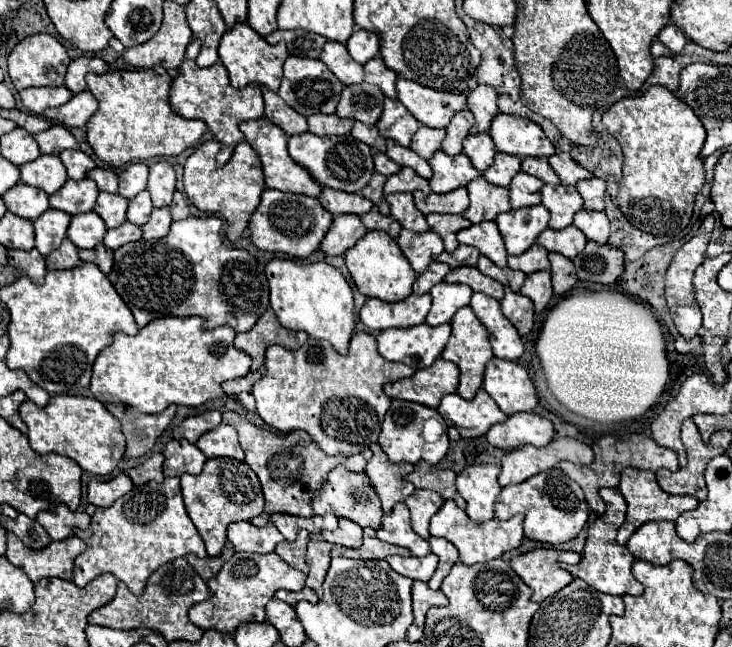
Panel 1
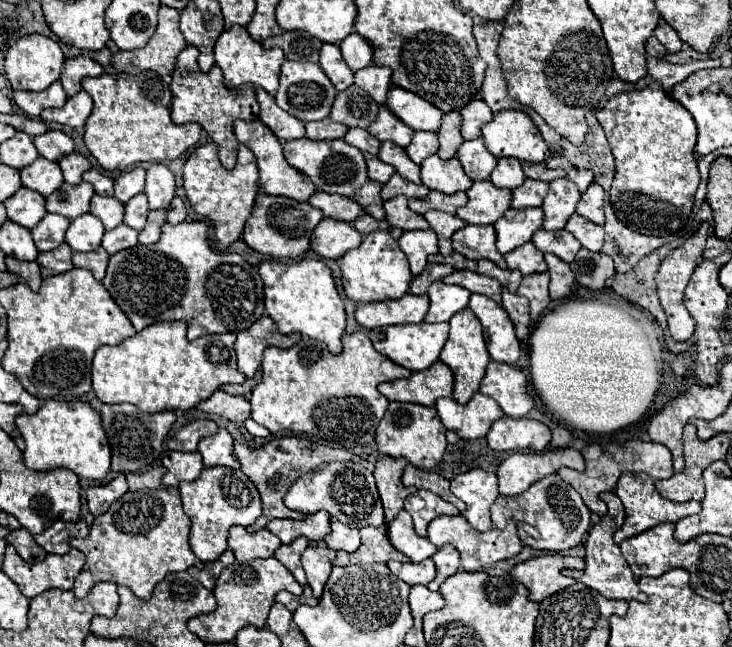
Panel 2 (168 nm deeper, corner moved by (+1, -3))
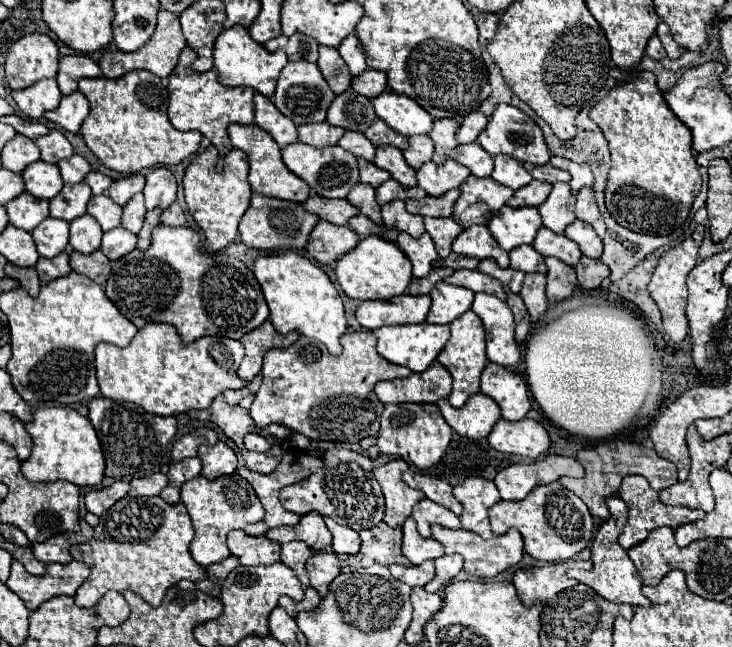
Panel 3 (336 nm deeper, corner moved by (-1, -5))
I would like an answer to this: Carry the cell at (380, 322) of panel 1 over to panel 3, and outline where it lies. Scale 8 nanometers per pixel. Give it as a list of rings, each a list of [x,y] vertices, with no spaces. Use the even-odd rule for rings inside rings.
[[[400,294],[392,300],[364,300],[356,308],[356,320],[364,330],[386,324],[420,324],[430,310],[430,296]]]

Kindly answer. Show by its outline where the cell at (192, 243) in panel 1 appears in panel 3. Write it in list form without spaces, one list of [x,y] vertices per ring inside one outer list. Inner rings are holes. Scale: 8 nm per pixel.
[[[164,224],[154,228],[152,244],[146,252],[134,250],[126,258],[112,262],[112,274],[106,282],[106,296],[130,322],[134,322],[136,328],[142,328],[148,322],[164,322],[178,330],[184,344],[190,344],[202,336],[226,336],[240,340],[268,318],[268,306],[252,270],[232,256],[210,256],[202,252],[196,230],[172,228]]]

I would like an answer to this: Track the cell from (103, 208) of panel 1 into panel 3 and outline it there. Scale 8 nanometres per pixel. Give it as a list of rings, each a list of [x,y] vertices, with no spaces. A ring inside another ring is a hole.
[[[92,196],[88,202],[88,214],[100,222],[104,232],[108,232],[120,226],[122,208],[110,196]]]

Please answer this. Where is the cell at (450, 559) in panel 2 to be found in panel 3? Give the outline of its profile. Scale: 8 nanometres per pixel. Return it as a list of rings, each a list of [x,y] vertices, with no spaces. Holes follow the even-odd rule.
[[[444,554],[436,558],[436,576],[432,582],[428,582],[424,588],[428,592],[438,592],[442,586],[446,586],[458,572],[462,570],[462,558],[460,554]]]

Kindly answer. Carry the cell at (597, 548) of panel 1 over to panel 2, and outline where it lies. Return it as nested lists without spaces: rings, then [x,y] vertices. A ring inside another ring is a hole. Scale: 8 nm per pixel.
[[[604,492],[602,500],[606,502],[608,512],[588,532],[588,538],[586,538],[586,558],[584,558],[586,560],[586,570],[578,572],[578,570],[563,569],[562,574],[584,582],[586,586],[598,590],[604,598],[622,598],[622,600],[640,600],[640,602],[646,602],[646,596],[640,592],[638,582],[636,582],[636,578],[634,578],[634,574],[632,574],[626,558],[622,556],[620,546],[614,544],[614,540],[612,540],[614,532],[624,524],[624,506],[622,506],[620,498],[614,492]]]

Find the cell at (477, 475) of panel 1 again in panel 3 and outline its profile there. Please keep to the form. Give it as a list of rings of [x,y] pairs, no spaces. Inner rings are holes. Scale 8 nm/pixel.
[[[472,476],[454,488],[454,498],[464,508],[464,512],[460,516],[462,528],[482,536],[484,540],[492,538],[494,534],[490,530],[488,510],[490,510],[490,506],[500,502],[500,494],[498,494],[496,484],[492,480]]]

